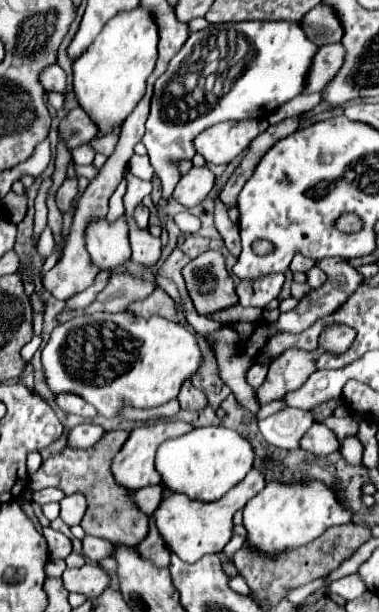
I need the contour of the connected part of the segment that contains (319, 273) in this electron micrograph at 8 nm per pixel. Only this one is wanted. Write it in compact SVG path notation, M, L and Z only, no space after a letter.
M313 268L313 270L309 270L307 272L307 284L311 286L311 288L319 288L319 286L323 286L327 282L327 274L321 270L321 268Z

